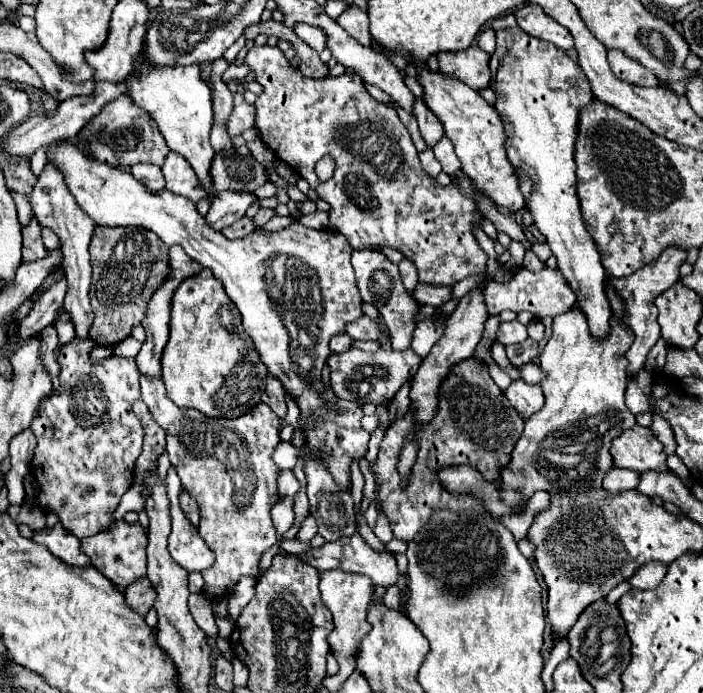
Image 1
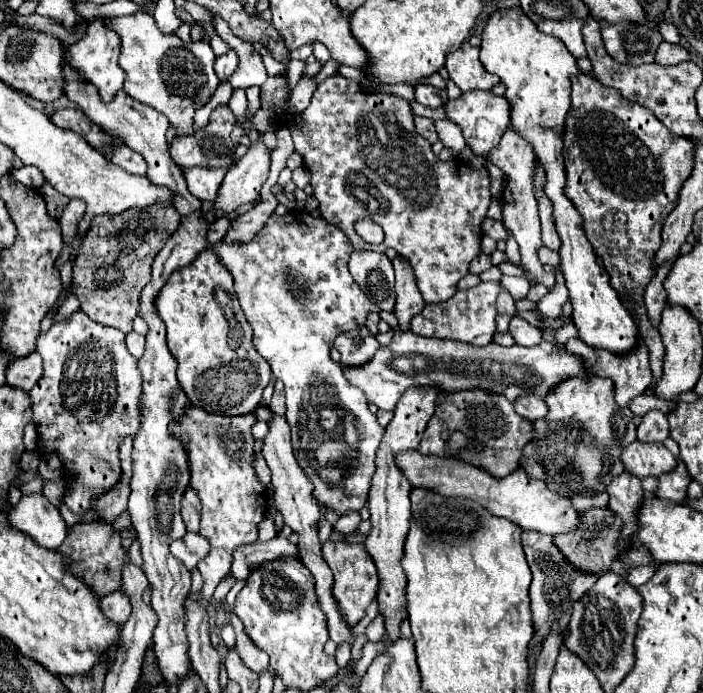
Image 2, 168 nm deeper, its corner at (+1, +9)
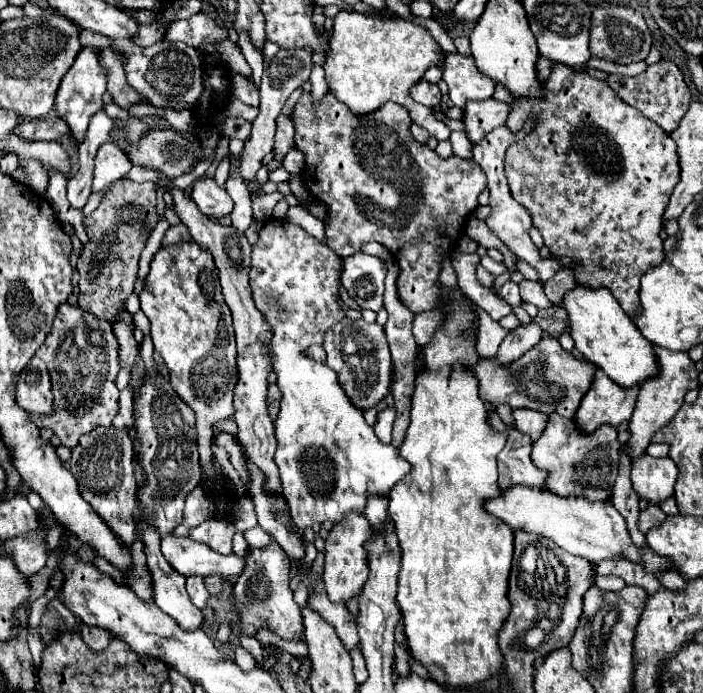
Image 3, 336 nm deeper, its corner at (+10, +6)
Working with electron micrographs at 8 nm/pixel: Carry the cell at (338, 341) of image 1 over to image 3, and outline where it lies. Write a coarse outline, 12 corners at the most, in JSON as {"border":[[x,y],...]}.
{"border":[[343,319],[325,335],[327,365],[357,409],[389,391],[383,327]]}

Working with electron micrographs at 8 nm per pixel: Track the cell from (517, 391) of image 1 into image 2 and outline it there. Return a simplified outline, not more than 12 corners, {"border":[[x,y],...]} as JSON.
{"border":[[534,394],[514,402],[522,418],[530,422],[548,414],[546,402]]}

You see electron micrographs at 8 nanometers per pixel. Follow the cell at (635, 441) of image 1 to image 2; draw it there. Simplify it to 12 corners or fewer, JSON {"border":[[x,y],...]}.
{"border":[[634,442],[622,462],[636,478],[660,478],[678,458],[662,444]]}

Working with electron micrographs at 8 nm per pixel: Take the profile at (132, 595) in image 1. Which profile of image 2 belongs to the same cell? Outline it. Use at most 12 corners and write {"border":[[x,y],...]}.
{"border":[[120,590],[102,596],[102,614],[118,628],[132,612]]}

